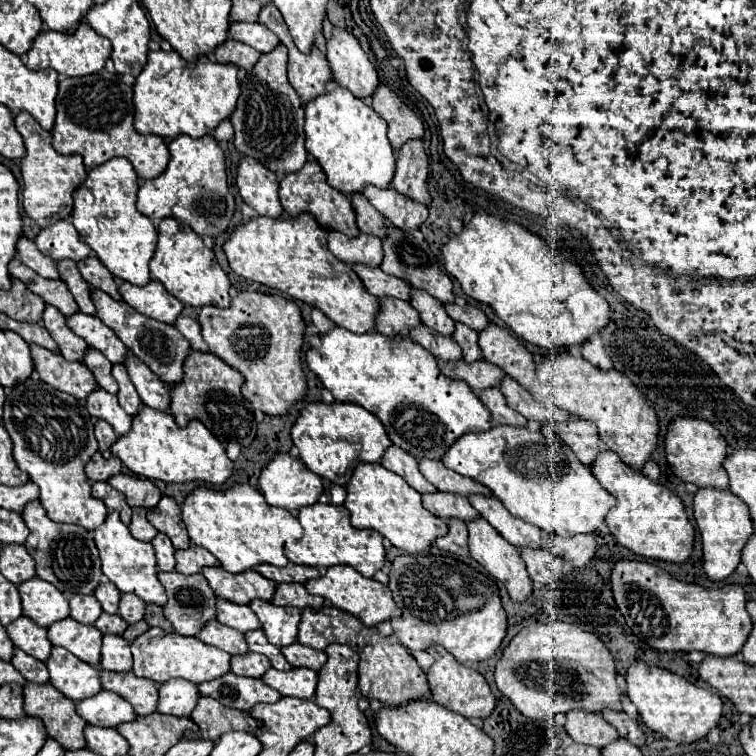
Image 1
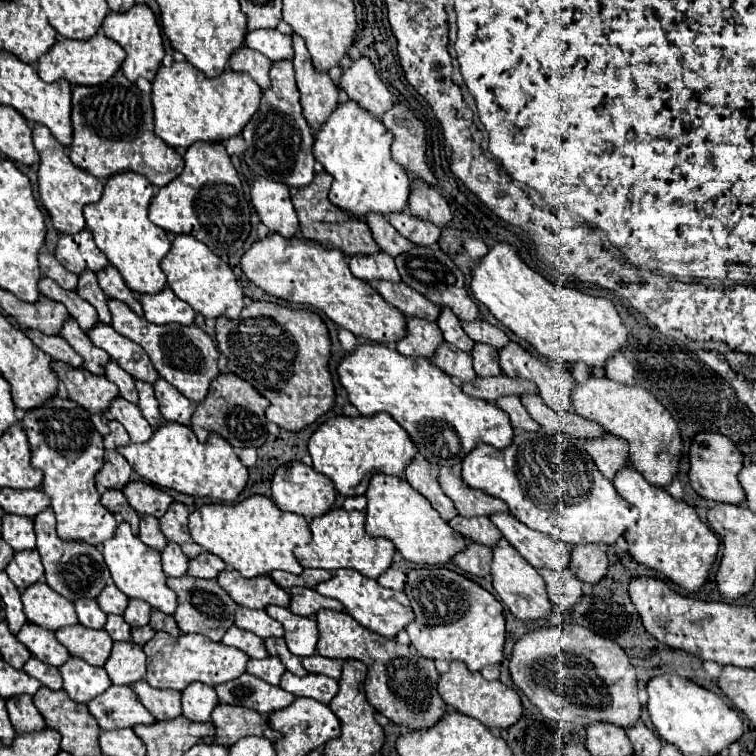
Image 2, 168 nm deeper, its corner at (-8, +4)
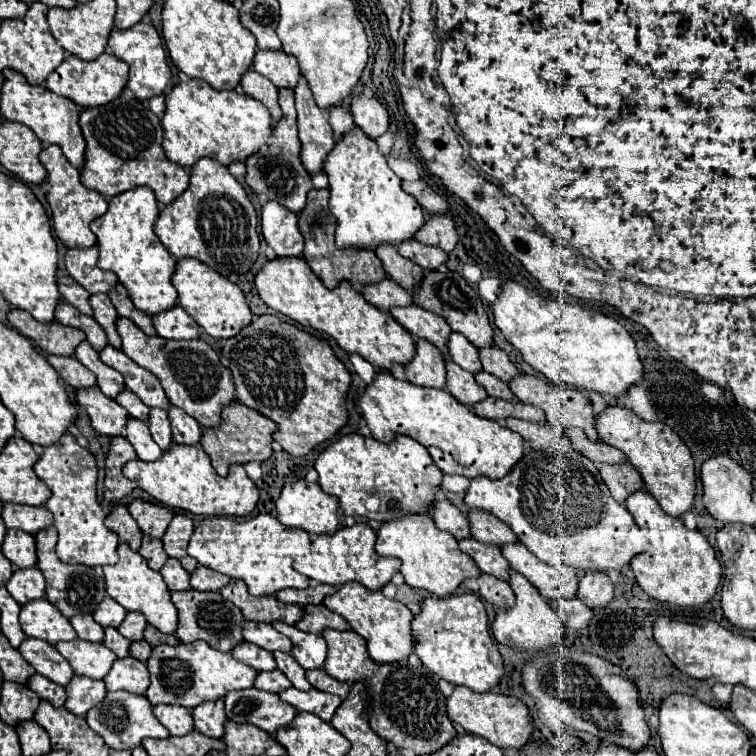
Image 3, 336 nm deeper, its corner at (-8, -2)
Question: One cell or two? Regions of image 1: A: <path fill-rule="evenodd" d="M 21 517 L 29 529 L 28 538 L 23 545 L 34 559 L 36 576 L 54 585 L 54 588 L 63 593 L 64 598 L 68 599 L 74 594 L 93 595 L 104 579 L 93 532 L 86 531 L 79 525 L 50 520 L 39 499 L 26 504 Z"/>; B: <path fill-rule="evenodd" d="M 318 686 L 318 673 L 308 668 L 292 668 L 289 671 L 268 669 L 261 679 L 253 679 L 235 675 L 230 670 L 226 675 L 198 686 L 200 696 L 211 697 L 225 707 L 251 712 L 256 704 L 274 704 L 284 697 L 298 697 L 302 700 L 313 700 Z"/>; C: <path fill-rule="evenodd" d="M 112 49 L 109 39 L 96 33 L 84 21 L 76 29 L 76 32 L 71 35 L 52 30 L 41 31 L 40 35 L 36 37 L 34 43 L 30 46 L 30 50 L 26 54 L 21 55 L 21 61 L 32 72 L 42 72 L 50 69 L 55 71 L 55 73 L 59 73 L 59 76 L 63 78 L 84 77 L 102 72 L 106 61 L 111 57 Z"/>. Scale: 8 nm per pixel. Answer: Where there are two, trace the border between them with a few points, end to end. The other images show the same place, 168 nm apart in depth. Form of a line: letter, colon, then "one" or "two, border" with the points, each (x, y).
A: one
B: two, border (261, 680), (275, 688), (282, 696)
C: one

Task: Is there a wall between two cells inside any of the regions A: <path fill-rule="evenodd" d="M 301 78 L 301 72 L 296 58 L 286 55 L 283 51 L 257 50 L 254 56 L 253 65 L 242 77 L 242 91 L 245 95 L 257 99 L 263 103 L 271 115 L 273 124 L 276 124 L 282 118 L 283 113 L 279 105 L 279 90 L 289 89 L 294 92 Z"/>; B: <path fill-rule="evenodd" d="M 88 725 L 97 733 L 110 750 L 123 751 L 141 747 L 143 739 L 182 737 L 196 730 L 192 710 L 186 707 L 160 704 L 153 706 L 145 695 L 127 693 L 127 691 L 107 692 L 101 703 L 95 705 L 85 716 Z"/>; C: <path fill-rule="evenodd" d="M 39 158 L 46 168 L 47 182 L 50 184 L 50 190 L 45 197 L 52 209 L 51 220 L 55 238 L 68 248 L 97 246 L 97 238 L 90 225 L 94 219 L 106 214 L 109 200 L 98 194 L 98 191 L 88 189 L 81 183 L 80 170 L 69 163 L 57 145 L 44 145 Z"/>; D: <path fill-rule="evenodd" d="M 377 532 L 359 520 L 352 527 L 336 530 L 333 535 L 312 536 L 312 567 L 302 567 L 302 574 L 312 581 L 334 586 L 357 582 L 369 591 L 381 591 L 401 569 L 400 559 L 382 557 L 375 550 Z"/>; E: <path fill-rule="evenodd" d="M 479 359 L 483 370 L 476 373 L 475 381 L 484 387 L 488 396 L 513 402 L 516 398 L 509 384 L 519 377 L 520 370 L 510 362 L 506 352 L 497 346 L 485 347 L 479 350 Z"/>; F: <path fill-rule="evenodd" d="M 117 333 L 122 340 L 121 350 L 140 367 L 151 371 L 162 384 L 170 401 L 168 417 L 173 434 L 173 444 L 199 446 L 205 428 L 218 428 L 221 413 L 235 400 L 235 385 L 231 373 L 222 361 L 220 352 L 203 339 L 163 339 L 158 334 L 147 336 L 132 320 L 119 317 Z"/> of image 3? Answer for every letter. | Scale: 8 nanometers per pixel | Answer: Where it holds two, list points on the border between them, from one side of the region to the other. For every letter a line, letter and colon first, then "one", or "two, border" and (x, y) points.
A: two, border (251, 68), (267, 78), (279, 89)
B: two, border (153, 706), (153, 713), (169, 732), (170, 736)
C: one
D: one
E: two, border (483, 370), (496, 377), (508, 384)
F: two, border (171, 405), (174, 404), (189, 414), (203, 429)

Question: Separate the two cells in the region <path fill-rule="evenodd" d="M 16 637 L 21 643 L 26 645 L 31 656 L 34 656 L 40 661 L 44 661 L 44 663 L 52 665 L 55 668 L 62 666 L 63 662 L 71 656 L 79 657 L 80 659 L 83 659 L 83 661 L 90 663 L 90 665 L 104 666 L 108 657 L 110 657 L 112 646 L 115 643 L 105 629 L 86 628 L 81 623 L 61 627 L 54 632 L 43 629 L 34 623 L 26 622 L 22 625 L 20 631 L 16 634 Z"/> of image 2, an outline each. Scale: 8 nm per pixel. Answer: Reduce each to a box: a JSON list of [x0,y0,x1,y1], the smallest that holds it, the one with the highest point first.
[[16,623,71,668],[55,623,115,666]]

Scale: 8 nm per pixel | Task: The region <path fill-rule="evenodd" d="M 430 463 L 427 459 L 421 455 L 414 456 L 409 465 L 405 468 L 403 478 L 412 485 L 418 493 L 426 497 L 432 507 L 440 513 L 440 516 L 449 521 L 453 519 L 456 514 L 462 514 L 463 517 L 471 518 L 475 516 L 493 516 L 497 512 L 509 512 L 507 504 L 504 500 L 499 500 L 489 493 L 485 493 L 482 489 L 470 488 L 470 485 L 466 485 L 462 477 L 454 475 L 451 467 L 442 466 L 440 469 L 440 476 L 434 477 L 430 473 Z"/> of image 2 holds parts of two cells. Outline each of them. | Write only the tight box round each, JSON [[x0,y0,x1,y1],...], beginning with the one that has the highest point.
[[403,455,458,521],[437,466,509,517]]

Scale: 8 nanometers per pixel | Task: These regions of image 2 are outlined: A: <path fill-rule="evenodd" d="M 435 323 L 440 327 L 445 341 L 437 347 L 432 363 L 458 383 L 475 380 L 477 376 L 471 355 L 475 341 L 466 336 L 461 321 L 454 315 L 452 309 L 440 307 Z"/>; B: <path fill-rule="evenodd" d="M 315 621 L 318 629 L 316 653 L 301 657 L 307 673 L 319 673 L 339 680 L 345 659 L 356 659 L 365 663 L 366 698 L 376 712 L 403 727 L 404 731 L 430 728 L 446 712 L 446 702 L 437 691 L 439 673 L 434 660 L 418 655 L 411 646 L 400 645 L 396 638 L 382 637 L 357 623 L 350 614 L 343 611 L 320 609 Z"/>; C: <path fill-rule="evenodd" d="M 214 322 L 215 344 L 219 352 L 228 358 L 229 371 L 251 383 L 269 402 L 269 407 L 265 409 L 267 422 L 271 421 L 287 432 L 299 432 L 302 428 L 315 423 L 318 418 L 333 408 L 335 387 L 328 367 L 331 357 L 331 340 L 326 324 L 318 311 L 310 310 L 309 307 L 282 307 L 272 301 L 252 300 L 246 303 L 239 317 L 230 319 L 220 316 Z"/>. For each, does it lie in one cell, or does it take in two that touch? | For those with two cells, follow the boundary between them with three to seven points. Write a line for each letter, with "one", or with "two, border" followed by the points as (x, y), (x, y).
A: two, border (445, 340), (463, 351), (470, 352)
B: two, border (316, 652), (324, 656), (341, 658), (343, 660)
C: one

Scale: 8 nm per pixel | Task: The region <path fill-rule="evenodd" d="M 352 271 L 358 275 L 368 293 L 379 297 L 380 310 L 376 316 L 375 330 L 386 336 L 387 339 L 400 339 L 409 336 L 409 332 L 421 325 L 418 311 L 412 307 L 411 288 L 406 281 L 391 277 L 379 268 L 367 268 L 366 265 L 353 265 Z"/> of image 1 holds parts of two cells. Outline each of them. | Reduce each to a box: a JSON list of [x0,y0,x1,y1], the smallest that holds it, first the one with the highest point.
[[352,265,411,301],[375,297,421,339]]

